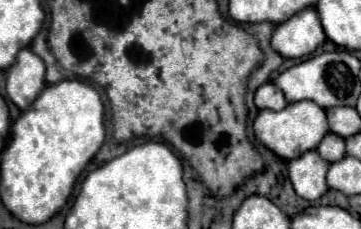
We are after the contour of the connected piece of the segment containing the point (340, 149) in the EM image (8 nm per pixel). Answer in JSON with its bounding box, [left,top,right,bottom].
[317,133,345,163]

